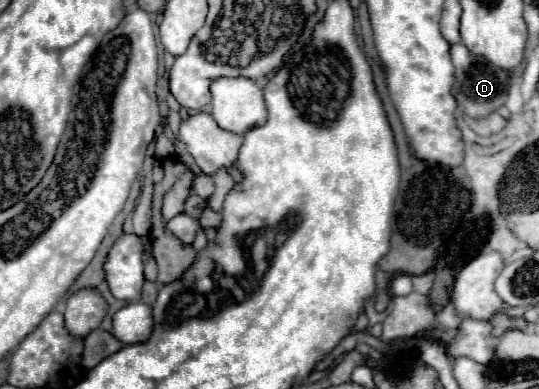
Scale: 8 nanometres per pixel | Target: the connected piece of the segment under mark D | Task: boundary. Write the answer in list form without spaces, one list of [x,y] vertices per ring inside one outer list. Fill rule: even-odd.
[[[462,43],[452,45],[450,55],[452,55],[454,69],[456,69],[456,83],[454,83],[452,93],[464,113],[468,113],[470,117],[484,117],[504,105],[508,97],[508,77],[510,77],[506,71],[494,67],[484,57],[472,55]]]

